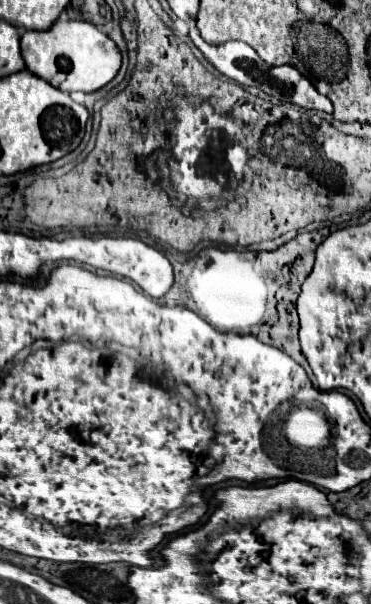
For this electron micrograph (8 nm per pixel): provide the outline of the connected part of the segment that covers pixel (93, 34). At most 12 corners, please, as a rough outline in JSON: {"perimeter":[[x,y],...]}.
{"perimeter":[[87,21],[25,31],[27,69],[61,91],[93,93],[121,67]]}

